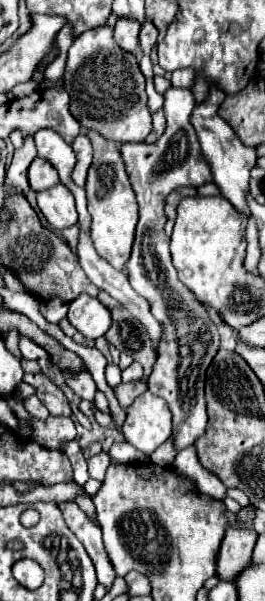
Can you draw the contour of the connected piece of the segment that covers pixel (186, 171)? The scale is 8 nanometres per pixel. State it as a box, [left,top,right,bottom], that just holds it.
[121,88,219,450]

